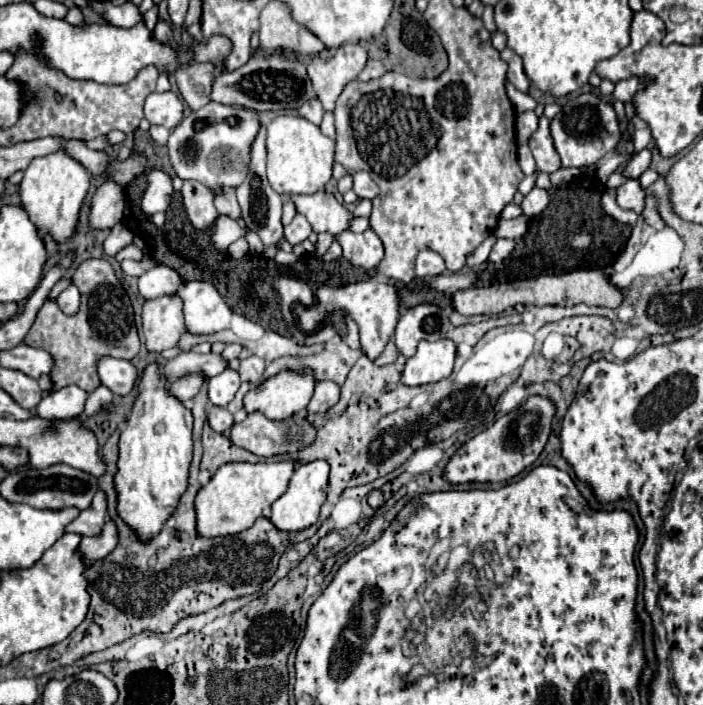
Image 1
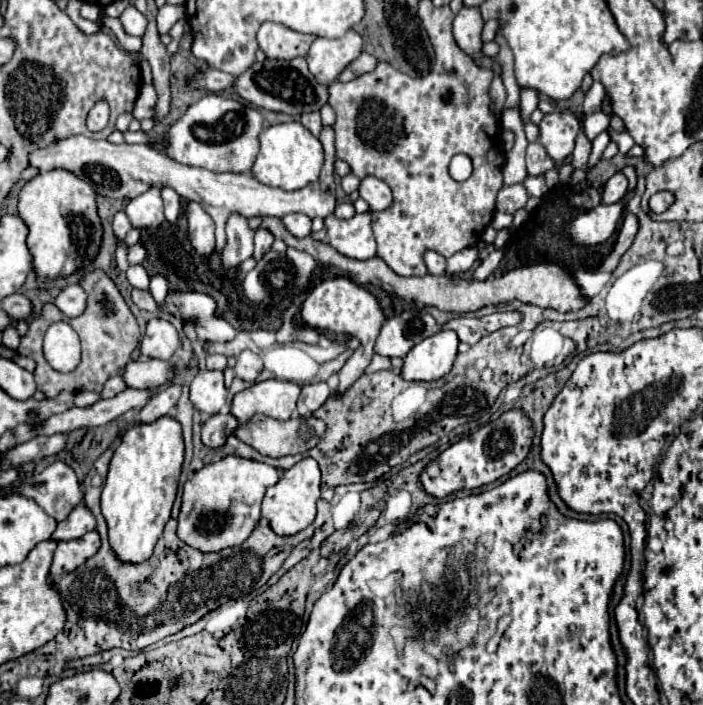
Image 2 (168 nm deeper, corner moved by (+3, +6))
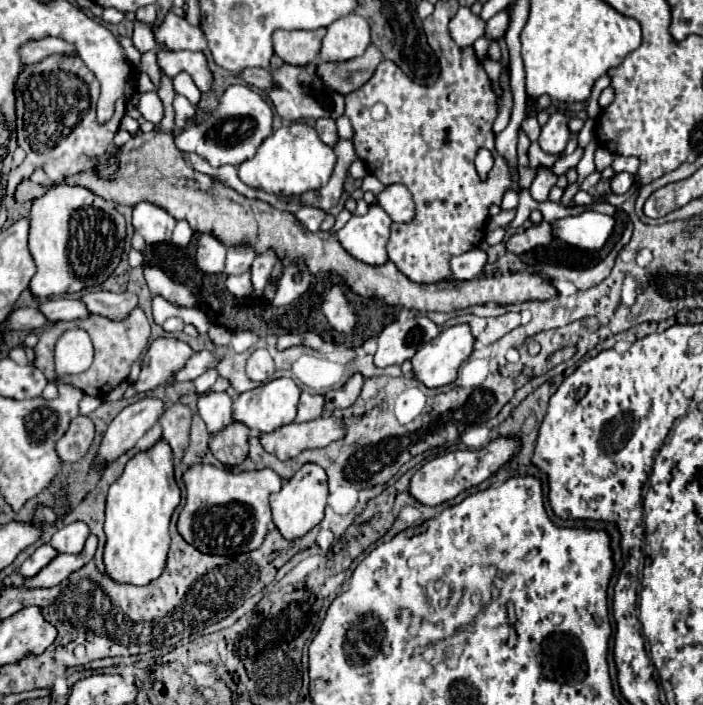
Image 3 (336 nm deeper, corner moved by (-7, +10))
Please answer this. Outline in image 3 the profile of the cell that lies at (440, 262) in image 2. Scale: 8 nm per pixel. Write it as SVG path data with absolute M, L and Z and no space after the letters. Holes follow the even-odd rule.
M474 248L470 252L464 252L456 258L452 258L450 266L452 266L452 272L458 280L470 280L470 278L476 278L484 266L486 266L486 252L482 248Z

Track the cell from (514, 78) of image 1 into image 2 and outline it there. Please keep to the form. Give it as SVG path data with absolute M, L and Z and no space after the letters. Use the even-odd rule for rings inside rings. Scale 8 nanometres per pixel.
M522 88L520 98L522 98L522 102L520 102L520 106L522 106L522 118L526 120L538 108L538 94L534 90L530 90L530 88Z

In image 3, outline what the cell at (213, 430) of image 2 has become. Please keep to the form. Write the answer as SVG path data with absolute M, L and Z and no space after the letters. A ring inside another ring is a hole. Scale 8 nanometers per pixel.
M232 422L222 432L210 438L210 450L224 466L238 466L248 454L248 428L240 422Z

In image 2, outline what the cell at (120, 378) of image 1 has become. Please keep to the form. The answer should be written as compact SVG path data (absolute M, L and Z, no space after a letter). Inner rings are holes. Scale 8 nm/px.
M130 360L124 370L122 378L126 386L130 388L162 388L170 384L172 380L172 368L166 360L148 360L148 362L136 362Z

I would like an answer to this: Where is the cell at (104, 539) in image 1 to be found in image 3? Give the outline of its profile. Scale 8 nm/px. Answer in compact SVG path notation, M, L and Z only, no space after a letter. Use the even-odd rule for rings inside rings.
M90 536L86 540L86 546L82 552L78 554L58 554L50 564L46 564L38 574L34 574L34 578L24 578L24 588L50 588L60 584L64 578L68 578L72 572L80 570L86 562L90 562L90 558L94 556L98 546L96 536Z

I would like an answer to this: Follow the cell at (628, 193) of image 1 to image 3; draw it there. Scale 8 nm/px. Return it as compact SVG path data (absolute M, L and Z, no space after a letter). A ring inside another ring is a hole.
M622 172L622 174L616 174L614 178L612 178L612 182L610 182L610 186L612 186L612 192L614 194L626 194L630 188L632 188L632 174L626 174L626 172Z

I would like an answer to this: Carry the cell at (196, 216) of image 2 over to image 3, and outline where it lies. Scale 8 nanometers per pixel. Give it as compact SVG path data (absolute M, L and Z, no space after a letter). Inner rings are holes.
M202 234L198 238L196 264L204 274L222 274L226 260L226 246L218 242L212 234Z

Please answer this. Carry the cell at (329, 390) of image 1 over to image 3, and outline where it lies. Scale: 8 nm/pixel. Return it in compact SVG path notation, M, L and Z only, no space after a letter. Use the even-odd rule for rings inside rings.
M308 392L300 394L296 422L310 422L314 418L320 418L322 412L324 412L324 396L308 394Z

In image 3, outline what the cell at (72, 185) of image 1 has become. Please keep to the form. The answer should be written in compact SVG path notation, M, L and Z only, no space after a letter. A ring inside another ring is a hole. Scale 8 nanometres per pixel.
M52 186L42 198L32 202L30 212L30 254L38 266L30 280L36 298L52 294L80 292L102 284L118 266L124 252L126 220L112 202L92 194L82 186Z

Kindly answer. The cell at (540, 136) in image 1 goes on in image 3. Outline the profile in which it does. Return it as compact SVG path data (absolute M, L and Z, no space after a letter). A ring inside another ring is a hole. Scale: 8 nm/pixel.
M526 116L526 118L524 118L522 130L526 132L526 136L528 136L532 142L538 140L538 136L540 136L540 124L538 124L538 120L536 120L534 116Z

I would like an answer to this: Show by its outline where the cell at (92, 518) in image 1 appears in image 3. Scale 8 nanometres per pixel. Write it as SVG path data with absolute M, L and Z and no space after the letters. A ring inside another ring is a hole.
M74 522L68 526L60 526L58 532L52 536L50 546L56 548L56 552L60 554L78 554L82 552L88 536L88 526L84 522Z

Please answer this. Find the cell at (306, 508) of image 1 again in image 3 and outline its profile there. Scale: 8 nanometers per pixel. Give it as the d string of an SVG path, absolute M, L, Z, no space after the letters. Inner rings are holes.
M304 464L284 486L280 492L270 496L270 508L272 508L272 520L274 526L280 530L280 534L286 540L296 540L310 532L322 518L326 508L326 496L328 496L328 482L326 472L318 464Z

